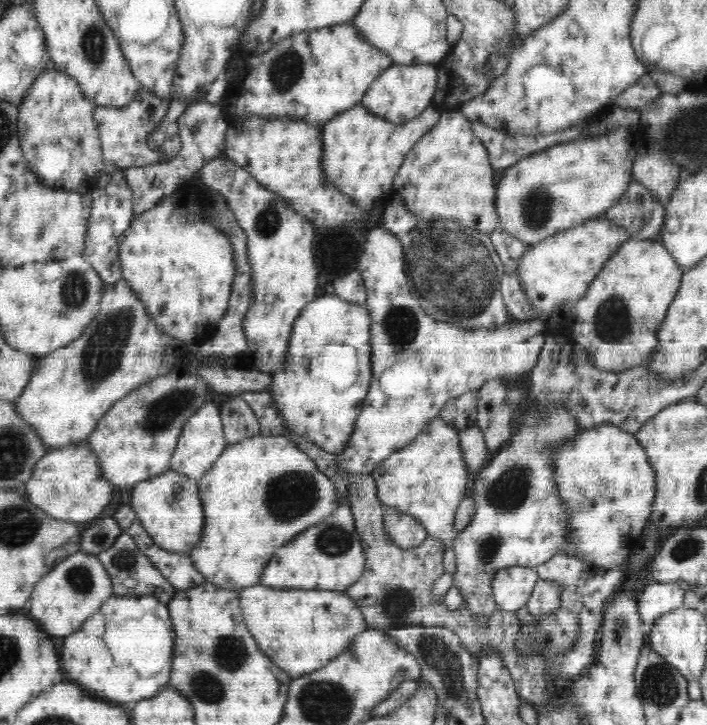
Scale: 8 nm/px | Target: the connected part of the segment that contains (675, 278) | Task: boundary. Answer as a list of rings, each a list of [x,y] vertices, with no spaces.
[[[628,239],[602,266],[594,277],[586,295],[573,307],[571,336],[587,350],[591,363],[608,372],[620,372],[642,366],[658,350],[658,326],[666,318],[667,310],[679,292],[684,274],[672,254],[660,242]]]

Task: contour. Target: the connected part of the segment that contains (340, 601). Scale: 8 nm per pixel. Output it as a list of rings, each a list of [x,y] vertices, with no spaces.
[[[260,584],[239,592],[244,622],[258,648],[293,679],[317,671],[349,648],[353,638],[368,628],[354,599],[340,592],[274,590]]]

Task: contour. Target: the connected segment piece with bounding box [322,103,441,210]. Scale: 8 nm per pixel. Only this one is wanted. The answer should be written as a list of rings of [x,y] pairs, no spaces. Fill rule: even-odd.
[[[360,103],[336,115],[323,126],[322,132],[325,153],[322,171],[327,182],[354,199],[363,210],[372,208],[378,198],[394,193],[393,182],[400,166],[414,145],[440,120],[440,112],[440,109],[430,106],[404,125],[376,116]]]

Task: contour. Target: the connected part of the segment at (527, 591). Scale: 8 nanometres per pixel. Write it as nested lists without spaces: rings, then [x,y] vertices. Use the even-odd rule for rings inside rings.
[[[516,565],[498,570],[492,580],[492,592],[497,608],[516,612],[526,606],[539,578],[537,569],[533,567]]]

